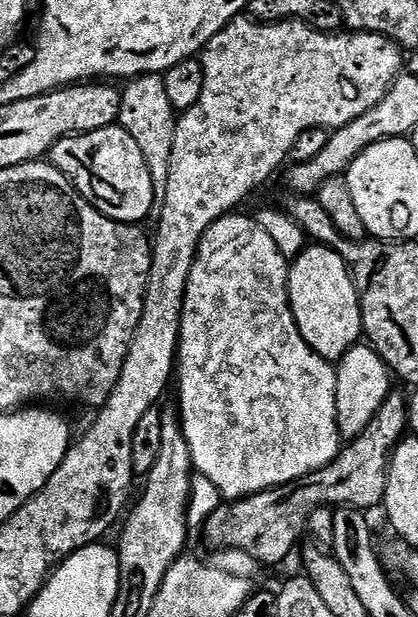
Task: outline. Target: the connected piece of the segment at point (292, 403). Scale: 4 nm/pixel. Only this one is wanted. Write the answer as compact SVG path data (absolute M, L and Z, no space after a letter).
M236 213L231 218L219 219L206 236L202 247L202 267L204 263L204 299L189 297L184 301L184 319L180 323L180 350L176 357L174 372L175 386L180 386L180 403L178 414L180 424L186 437L186 445L190 445L190 457L193 468L199 474L205 475L220 490L225 500L241 500L251 495L260 494L264 490L272 490L278 486L295 483L300 478L312 474L324 466L330 465L340 455L342 440L338 421L336 420L336 367L327 359L323 359L302 337L298 325L294 321L292 306L288 300L288 268L289 260L282 253L278 253L278 245L270 241L266 229L260 227L259 222L247 219Z

